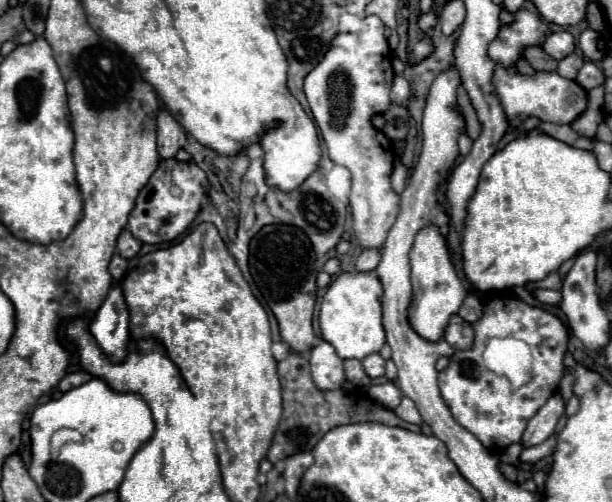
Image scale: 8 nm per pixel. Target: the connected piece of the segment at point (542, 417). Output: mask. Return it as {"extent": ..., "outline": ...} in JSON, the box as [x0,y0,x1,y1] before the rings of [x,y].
{"extent":[522,394,564,446],"outline":[[[554,394],[528,422],[524,436],[522,436],[522,446],[538,446],[544,440],[548,440],[554,434],[558,418],[564,414],[564,402],[560,394]]]}

